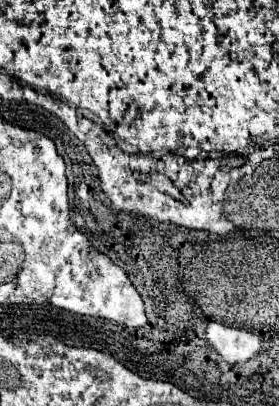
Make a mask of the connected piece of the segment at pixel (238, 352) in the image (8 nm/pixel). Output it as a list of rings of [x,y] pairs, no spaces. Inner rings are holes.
[[[209,322],[205,336],[229,364],[247,362],[259,352],[259,336],[245,328],[233,328],[223,326],[219,322]]]

